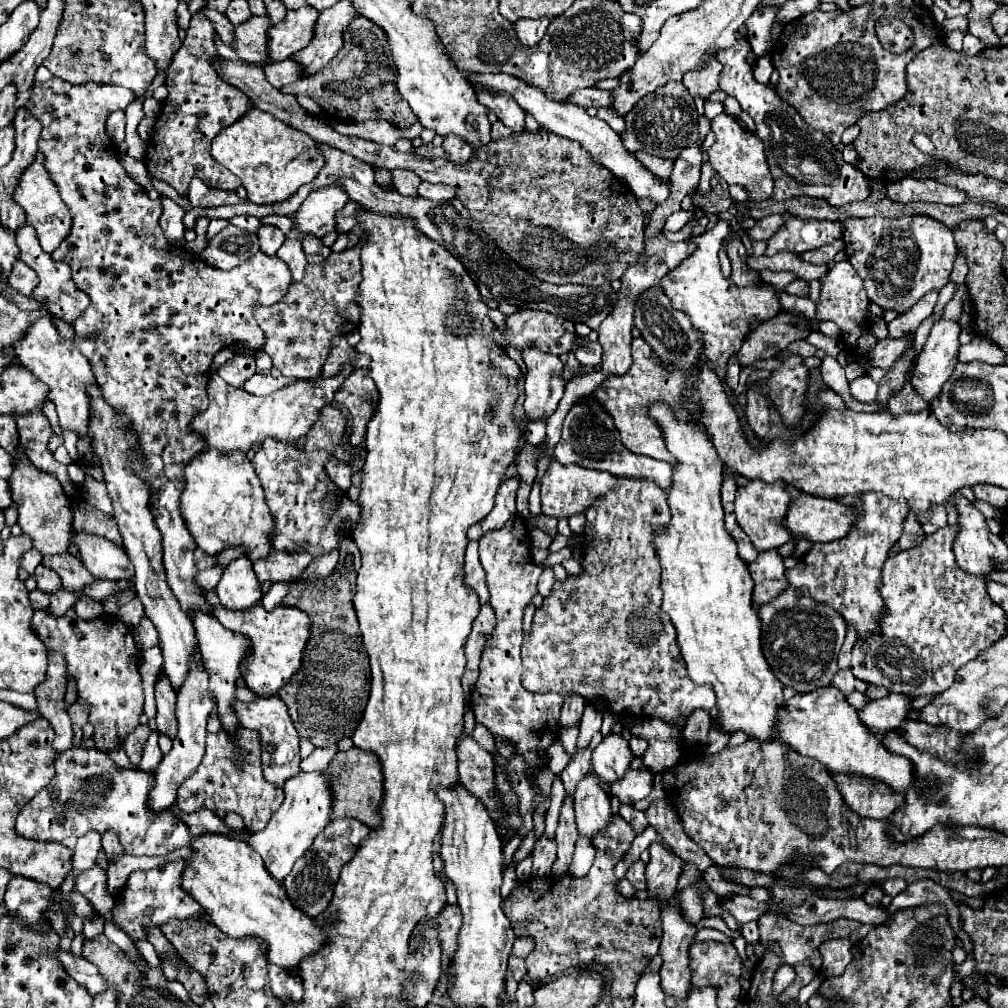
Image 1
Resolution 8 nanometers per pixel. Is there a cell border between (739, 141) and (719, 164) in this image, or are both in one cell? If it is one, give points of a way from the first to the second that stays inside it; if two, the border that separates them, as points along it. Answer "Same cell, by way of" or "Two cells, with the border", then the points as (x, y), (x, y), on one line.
Same cell, by way of (732, 144), (727, 153)

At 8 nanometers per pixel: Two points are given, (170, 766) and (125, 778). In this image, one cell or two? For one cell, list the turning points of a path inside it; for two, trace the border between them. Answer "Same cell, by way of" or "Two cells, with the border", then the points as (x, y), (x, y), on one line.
Two cells, with the border (154, 773), (154, 787), (151, 789), (151, 792), (149, 793), (149, 805), (151, 805), (151, 809), (155, 811), (162, 811), (171, 808)

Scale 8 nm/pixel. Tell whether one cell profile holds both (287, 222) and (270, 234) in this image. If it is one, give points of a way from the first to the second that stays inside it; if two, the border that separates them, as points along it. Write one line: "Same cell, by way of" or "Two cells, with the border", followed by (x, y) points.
Two cells, with the border (264, 225), (276, 225), (286, 236)

